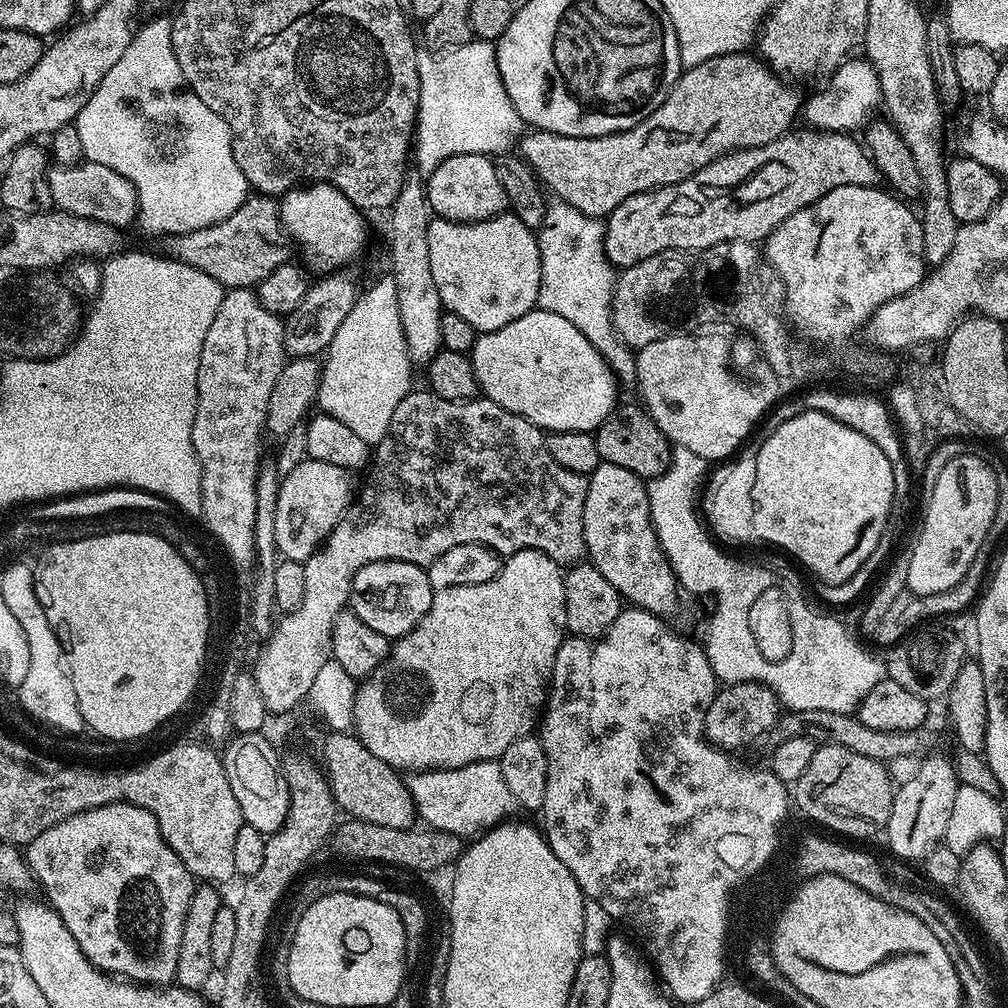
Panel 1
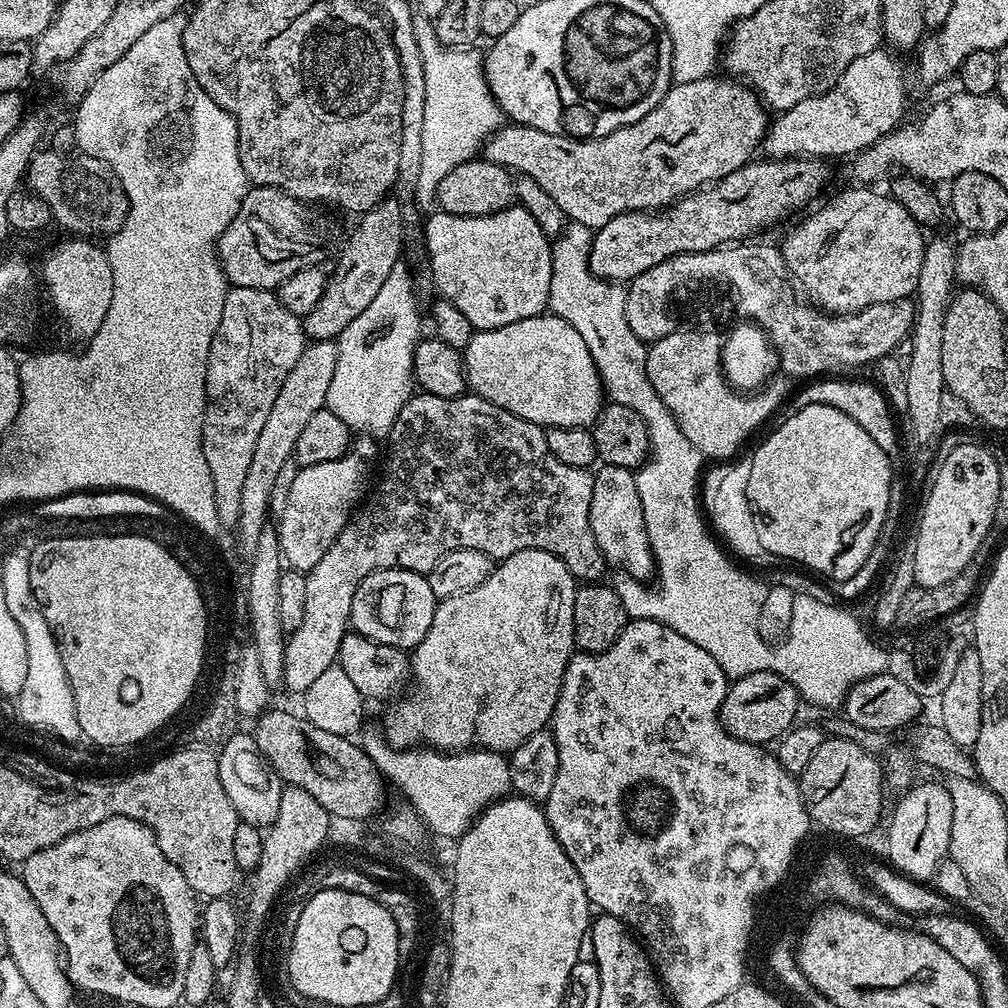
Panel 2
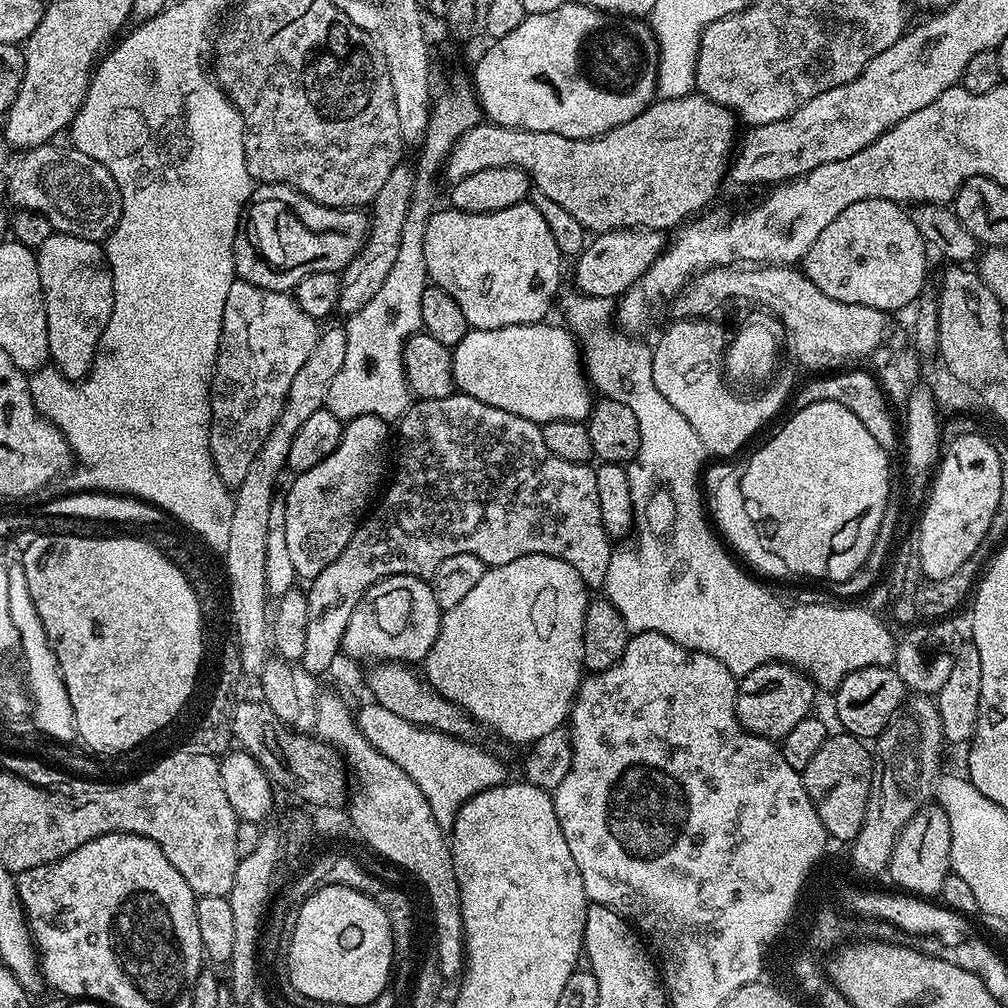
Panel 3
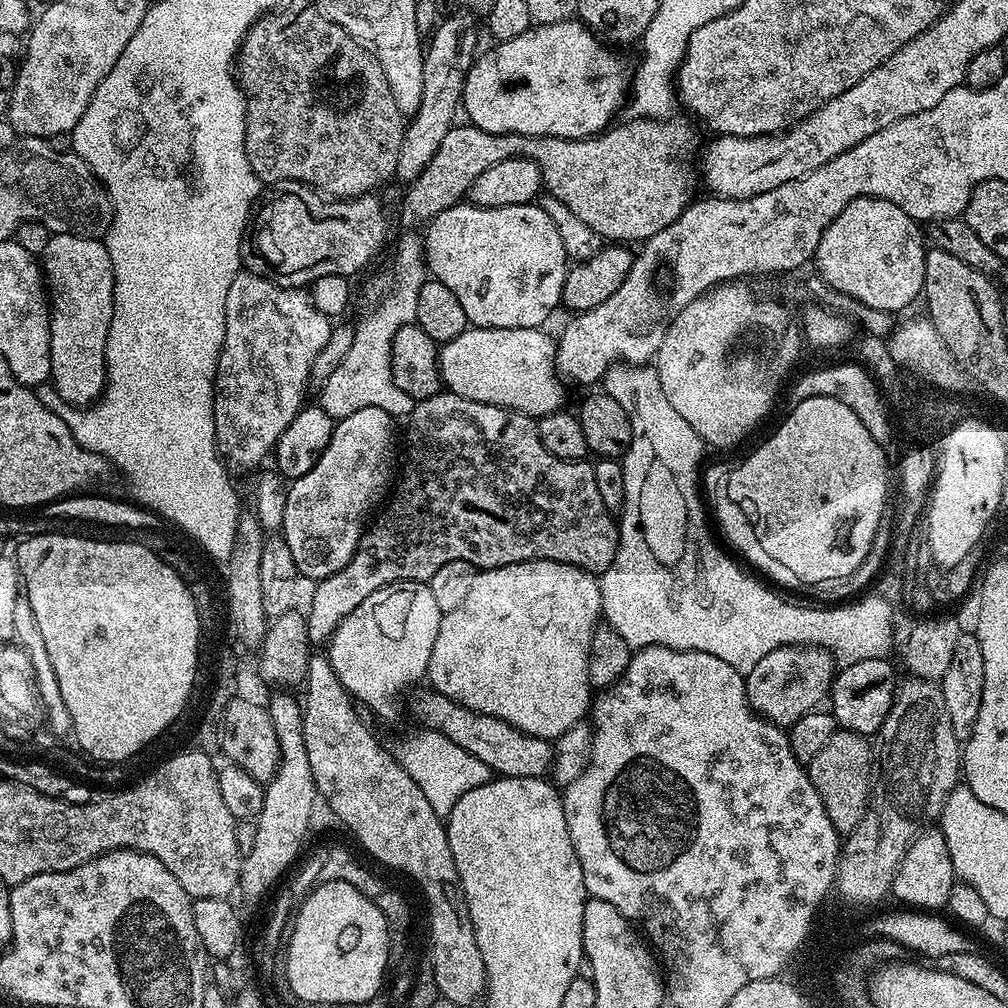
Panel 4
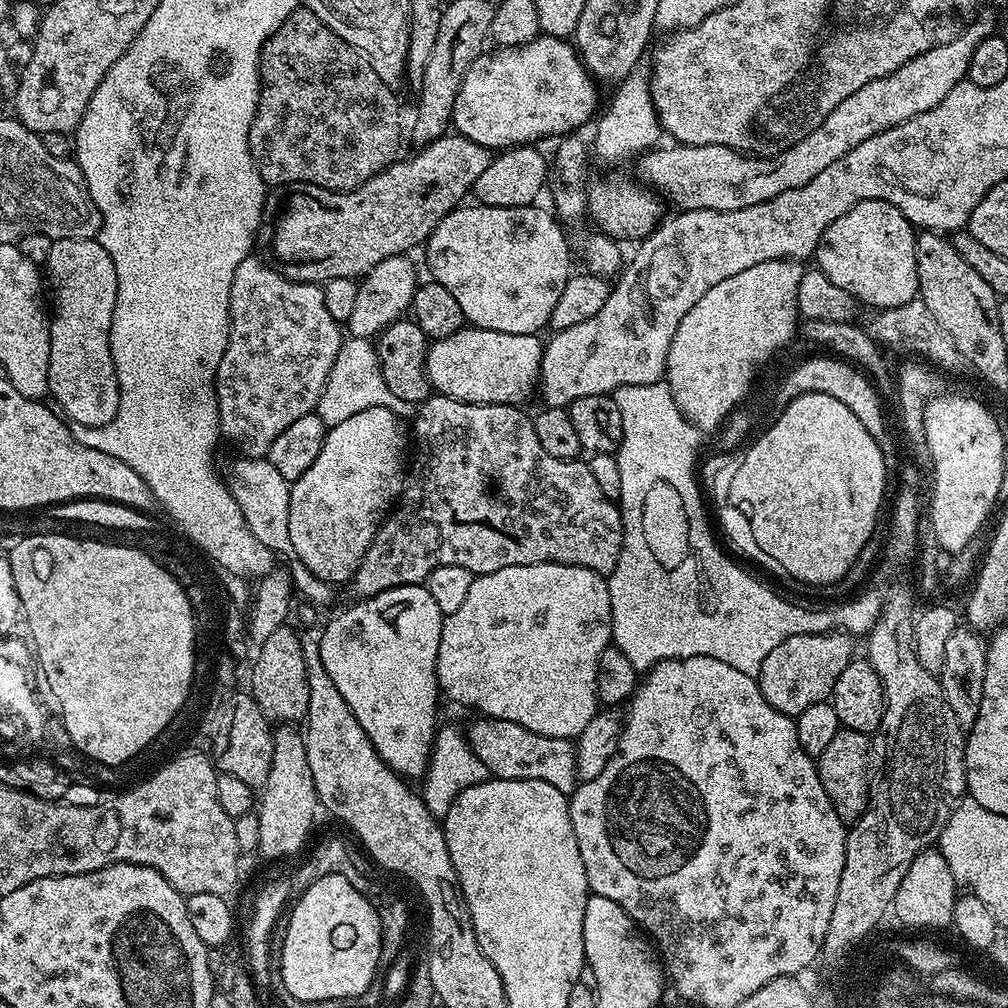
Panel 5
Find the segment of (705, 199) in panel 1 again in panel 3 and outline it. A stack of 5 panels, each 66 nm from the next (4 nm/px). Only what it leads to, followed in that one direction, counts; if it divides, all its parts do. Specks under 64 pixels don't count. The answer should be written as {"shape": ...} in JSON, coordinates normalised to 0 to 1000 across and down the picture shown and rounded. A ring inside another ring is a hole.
{"shape":[[[614,226],[604,230],[596,230],[588,233],[582,239],[581,245],[574,254],[570,255],[571,282],[570,285],[578,290],[580,294],[592,294],[607,298],[614,296],[623,289],[623,285],[641,270],[661,245],[661,234],[659,230],[650,230],[648,226]]]}

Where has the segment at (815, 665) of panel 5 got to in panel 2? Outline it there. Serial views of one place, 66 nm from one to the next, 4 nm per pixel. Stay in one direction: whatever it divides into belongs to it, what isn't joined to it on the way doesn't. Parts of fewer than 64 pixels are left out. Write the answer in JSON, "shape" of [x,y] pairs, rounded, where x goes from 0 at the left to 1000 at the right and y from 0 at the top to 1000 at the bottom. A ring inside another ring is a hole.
{"shape":[[[749,667],[727,674],[714,701],[716,720],[736,736],[765,739],[791,717],[790,705],[796,701],[794,689],[787,679],[767,667]]]}

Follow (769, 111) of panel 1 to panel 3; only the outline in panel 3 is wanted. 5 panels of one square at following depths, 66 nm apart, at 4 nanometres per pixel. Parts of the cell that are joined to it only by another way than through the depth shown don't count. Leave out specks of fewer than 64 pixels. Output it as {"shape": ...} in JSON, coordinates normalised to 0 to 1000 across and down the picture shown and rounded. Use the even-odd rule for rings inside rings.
{"shape":[[[693,93],[668,99],[652,98],[640,111],[633,113],[633,117],[625,117],[625,121],[606,127],[599,135],[591,135],[588,139],[558,137],[558,133],[538,129],[518,129],[477,121],[450,141],[438,171],[441,176],[445,175],[445,180],[451,181],[466,173],[474,173],[474,169],[513,167],[524,174],[531,189],[554,200],[584,231],[594,232],[614,226],[648,226],[650,230],[659,230],[678,223],[709,196],[714,182],[724,171],[724,156],[732,139],[730,123],[729,111]]]}

